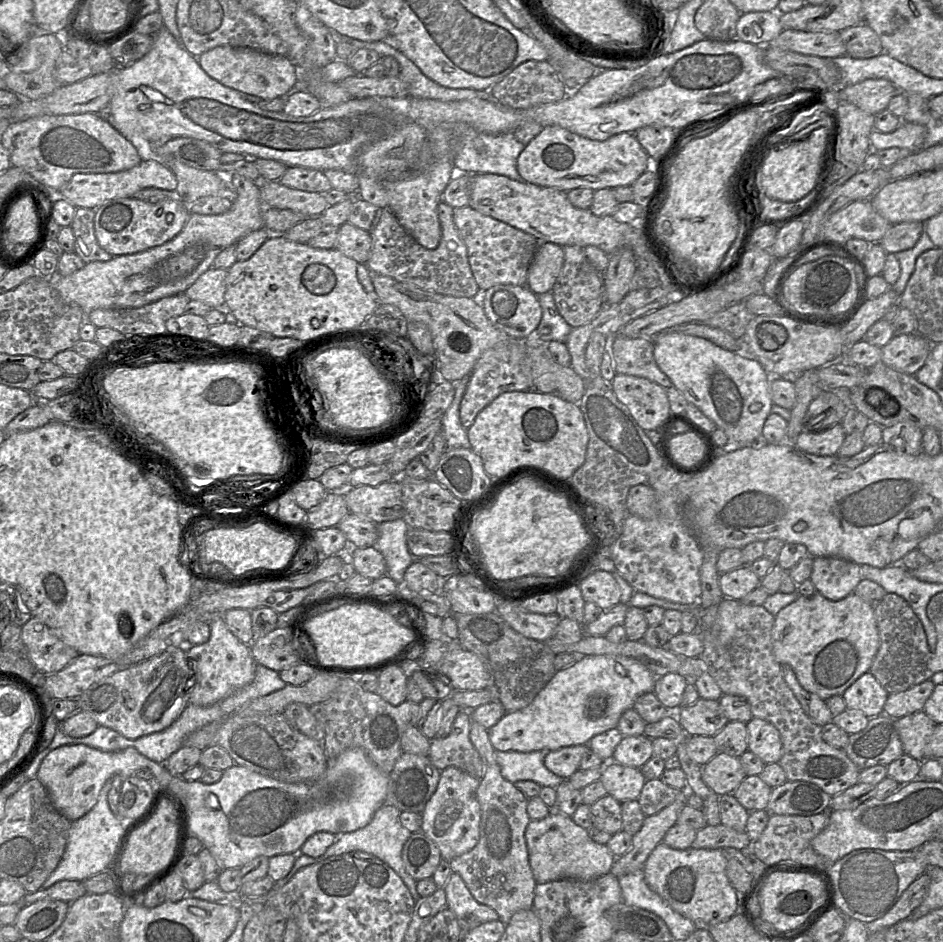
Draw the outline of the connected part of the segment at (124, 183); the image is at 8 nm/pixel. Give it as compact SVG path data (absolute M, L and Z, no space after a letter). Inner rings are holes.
M151 159L142 161L139 165L120 172L74 174L71 179L59 189L58 196L67 200L76 208L97 209L109 200L130 198L139 190L146 188L175 191L177 184L175 174L170 168Z

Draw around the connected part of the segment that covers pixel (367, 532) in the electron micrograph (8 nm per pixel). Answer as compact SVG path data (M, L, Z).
M348 513L336 527L345 534L348 550L372 547L378 538L376 523L354 513Z

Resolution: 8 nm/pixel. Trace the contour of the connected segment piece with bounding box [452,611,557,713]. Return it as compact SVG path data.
M497 613L452 614L458 627L458 646L476 654L490 673L487 688L493 701L503 705L506 713L526 708L557 672L555 653L543 642L527 638L511 628Z

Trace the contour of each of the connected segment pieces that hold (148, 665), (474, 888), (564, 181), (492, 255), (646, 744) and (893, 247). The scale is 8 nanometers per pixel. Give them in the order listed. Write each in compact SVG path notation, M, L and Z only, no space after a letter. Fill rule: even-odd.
M168 647L164 652L135 665L118 670L92 684L77 700L78 710L89 713L99 726L137 739L168 728L183 712L190 696L191 668L185 647Z
M471 720L470 740L484 764L484 776L477 789L481 808L480 836L476 846L449 861L452 872L459 874L475 900L494 909L505 925L520 910L533 909L536 880L530 867L525 830L530 822L528 798L501 775L495 760L488 730Z
M557 125L545 126L520 153L516 161L519 175L525 182L562 191L574 188L614 188L630 186L647 169L648 155L638 142L634 132L615 134L604 141L583 137Z
M469 205L455 208L454 223L467 247L468 262L481 291L495 285L525 286L537 239L509 224L484 215Z
M644 734L624 736L617 745L611 761L640 769L652 756L652 739Z
M901 222L891 225L879 241L886 253L911 249L924 231L924 222Z

